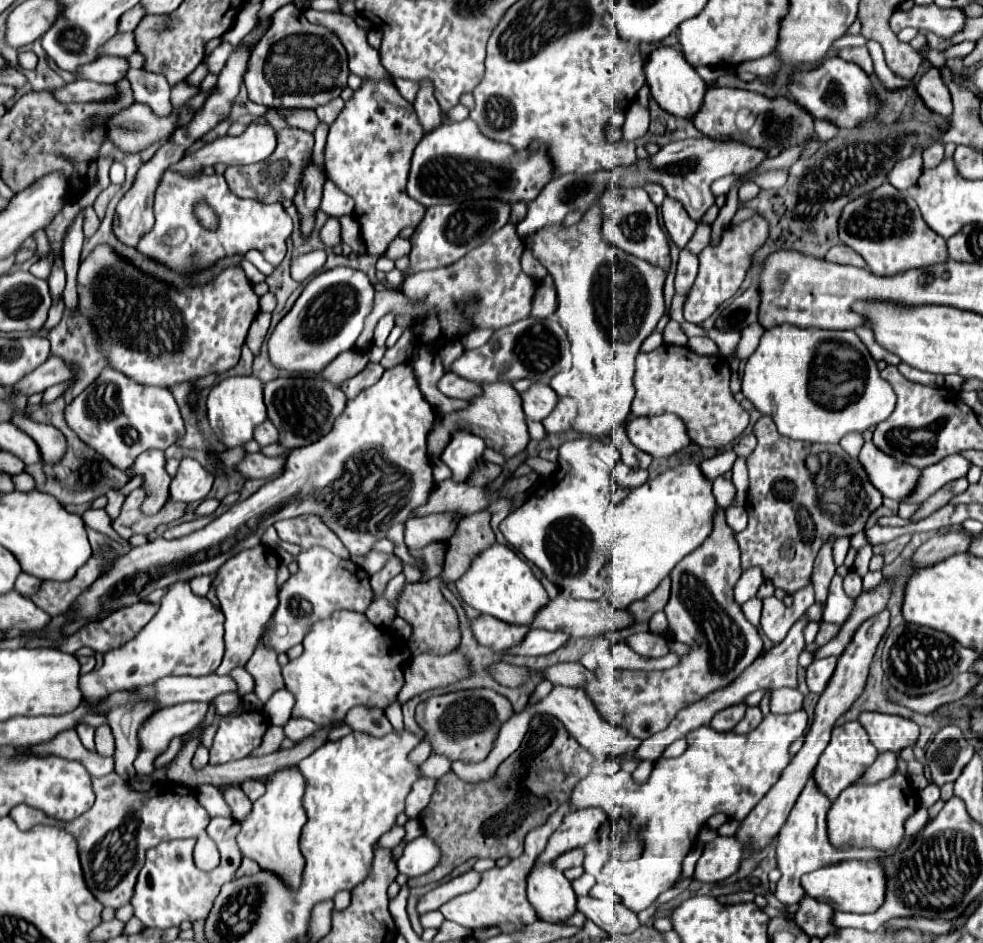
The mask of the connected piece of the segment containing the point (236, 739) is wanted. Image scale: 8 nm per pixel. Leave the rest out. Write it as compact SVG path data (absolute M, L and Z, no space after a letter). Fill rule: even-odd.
M243 712L227 722L219 722L219 730L209 750L209 764L225 764L245 758L261 744L267 726L269 724L263 722L263 714L259 712Z

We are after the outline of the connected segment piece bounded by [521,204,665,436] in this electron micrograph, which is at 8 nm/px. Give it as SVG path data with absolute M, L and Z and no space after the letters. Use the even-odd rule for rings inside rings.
M593 204L577 224L573 226L553 224L549 228L543 228L541 232L535 232L533 236L523 238L523 242L555 280L555 288L557 288L555 318L565 328L577 326L579 330L587 332L595 356L595 368L603 372L603 380L609 390L609 400L605 396L587 400L579 406L579 414L577 414L575 398L581 392L579 372L563 370L551 378L551 386L535 382L531 384L529 390L521 394L525 416L527 420L545 418L543 426L547 432L565 432L573 428L575 432L587 436L610 434L610 430L621 426L617 424L615 416L621 414L619 416L621 420L627 420L629 416L629 408L625 406L631 404L631 398L635 394L631 384L631 376L635 372L635 356L643 340L655 330L657 322L665 314L665 302L663 302L665 270L655 268L649 262L607 244L601 238L599 204ZM611 402L617 402L619 414L615 414L615 406L611 406Z

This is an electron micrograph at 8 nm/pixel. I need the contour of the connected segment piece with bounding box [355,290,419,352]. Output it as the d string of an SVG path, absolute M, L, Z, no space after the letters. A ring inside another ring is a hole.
M391 290L375 292L375 304L371 308L371 314L365 318L365 328L363 328L363 332L361 332L361 336L357 338L357 344L355 344L355 348L359 352L365 352L365 346L371 346L375 324L387 312L395 312L395 314L415 314L415 312L419 312L419 308L411 300L403 298L403 294L399 294L399 292L391 292Z

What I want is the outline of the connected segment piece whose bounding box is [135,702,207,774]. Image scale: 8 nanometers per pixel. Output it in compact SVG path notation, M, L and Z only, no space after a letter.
M183 702L155 712L149 724L143 724L143 730L139 730L141 756L135 760L137 774L151 774L155 758L167 750L169 742L197 728L205 720L205 714L205 702Z

